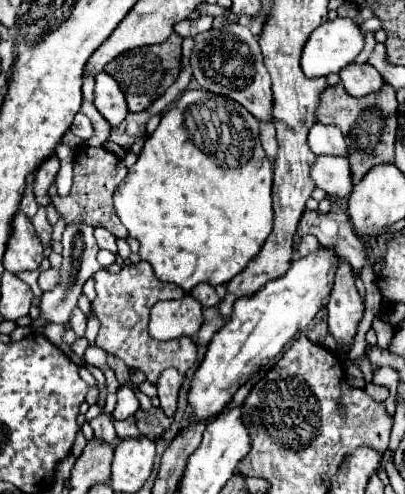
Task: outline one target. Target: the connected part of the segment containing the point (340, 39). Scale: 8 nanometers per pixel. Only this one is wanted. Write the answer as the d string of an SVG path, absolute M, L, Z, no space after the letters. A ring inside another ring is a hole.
M336 17L334 21L328 21L324 25L320 25L308 39L308 43L304 45L302 51L302 71L308 77L322 77L322 75L330 75L330 73L338 73L344 65L352 63L358 53L364 47L364 33L360 29L360 25L356 25L352 19L344 19L344 17Z

